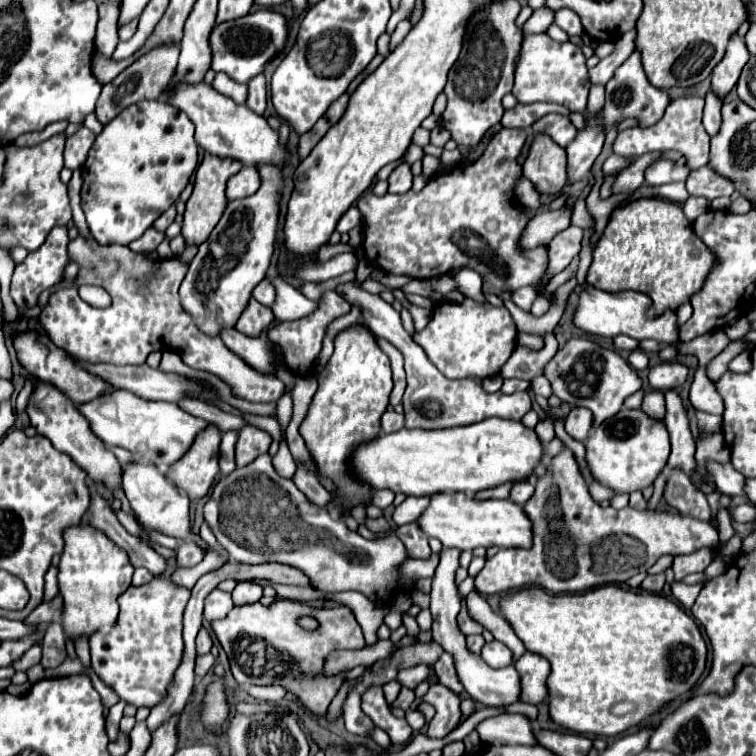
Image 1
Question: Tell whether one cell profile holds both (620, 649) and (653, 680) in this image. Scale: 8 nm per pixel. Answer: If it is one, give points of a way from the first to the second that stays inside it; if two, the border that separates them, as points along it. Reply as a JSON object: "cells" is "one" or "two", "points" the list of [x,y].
{"cells":"one","points":[[625,680]]}

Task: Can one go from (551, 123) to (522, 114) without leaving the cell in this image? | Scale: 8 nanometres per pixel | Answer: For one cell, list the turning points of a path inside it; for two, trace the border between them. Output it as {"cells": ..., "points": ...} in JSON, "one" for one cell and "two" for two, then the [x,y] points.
{"cells":"two","points":[[530,131],[532,125],[535,122],[537,122],[540,118],[546,116],[547,114],[560,113],[561,115],[568,116]]}

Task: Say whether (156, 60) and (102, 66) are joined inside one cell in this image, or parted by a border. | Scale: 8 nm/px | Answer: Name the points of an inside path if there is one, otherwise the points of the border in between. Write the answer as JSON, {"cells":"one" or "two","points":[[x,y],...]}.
{"cells":"two","points":[[102,86],[112,81],[121,71],[137,62],[137,59],[140,59],[142,56]]}

